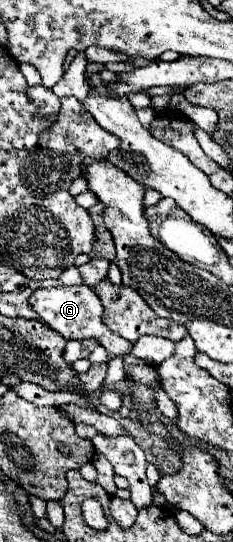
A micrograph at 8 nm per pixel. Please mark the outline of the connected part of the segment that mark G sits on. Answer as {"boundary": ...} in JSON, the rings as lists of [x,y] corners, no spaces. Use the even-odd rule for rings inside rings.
{"boundary":[[[78,284],[78,286],[54,286],[54,288],[38,288],[32,294],[32,306],[34,310],[40,314],[40,318],[54,328],[56,332],[60,332],[66,340],[86,340],[86,338],[94,338],[98,340],[98,344],[102,344],[110,358],[118,356],[118,354],[128,354],[132,350],[132,344],[128,340],[124,340],[122,336],[116,336],[114,332],[108,332],[108,326],[102,324],[102,304],[100,298],[96,296],[94,288],[88,288],[86,284]]]}

